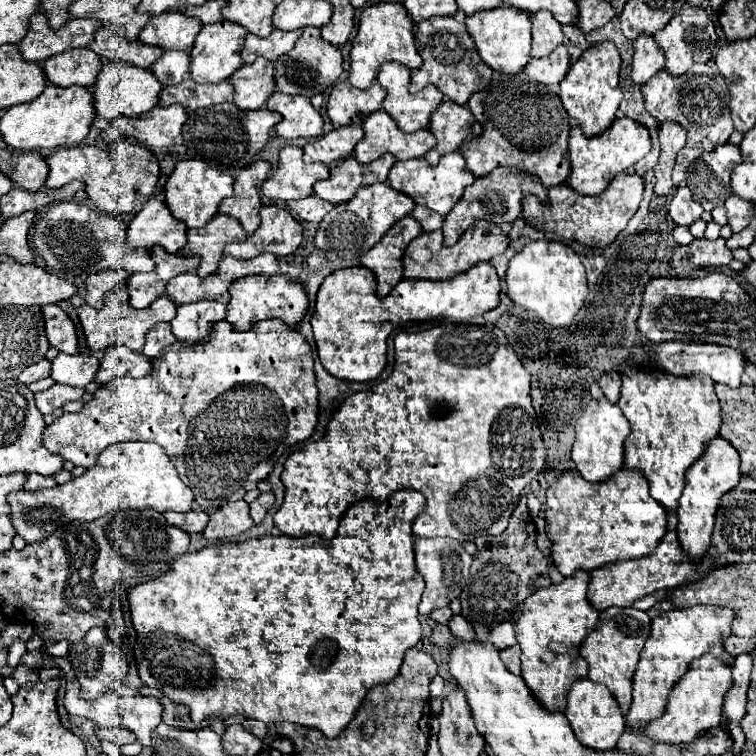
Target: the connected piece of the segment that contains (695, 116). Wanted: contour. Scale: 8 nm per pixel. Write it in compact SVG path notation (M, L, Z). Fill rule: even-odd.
M695 64L687 74L675 76L667 70L657 72L645 86L641 88L645 96L645 108L653 118L661 124L665 120L675 120L687 130L687 144L677 156L677 164L673 168L673 184L681 184L685 180L685 170L689 164L701 156L703 152L713 150L715 144L725 144L731 136L733 122L729 116L729 90L727 82L717 70L715 64Z

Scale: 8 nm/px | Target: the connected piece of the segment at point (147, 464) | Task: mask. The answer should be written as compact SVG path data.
M119 442L109 446L105 452L101 452L97 464L93 468L89 468L83 476L69 480L67 484L55 486L55 488L45 488L45 490L37 490L37 492L13 492L7 496L9 506L11 506L11 520L13 526L17 530L19 536L25 538L25 542L37 542L47 538L59 524L65 522L73 522L73 520L95 520L101 514L107 512L115 512L115 510L143 510L143 508L153 508L157 512L185 512L193 508L193 492L189 490L189 486L185 486L179 476L175 466L171 464L171 458L165 454L165 450L161 450L161 446L153 444L153 442Z

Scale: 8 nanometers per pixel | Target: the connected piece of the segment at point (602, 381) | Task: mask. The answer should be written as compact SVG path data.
M607 370L599 376L599 386L605 392L609 402L617 402L619 400L619 390L621 390L621 376L615 370Z

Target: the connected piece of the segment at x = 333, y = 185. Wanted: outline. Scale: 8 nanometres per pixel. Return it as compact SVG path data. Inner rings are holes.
M383 154L381 158L377 158L371 164L359 164L353 156L345 158L339 164L329 166L331 168L329 178L317 182L313 186L313 190L317 196L321 196L323 200L333 202L333 204L349 202L361 186L385 182L387 174L395 162L397 160L393 158L393 154Z

